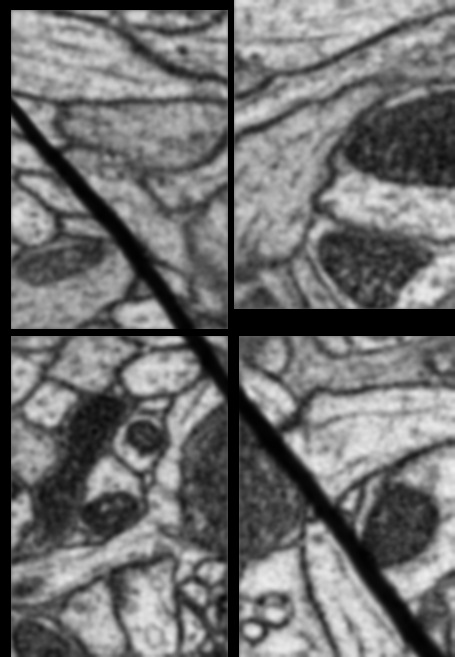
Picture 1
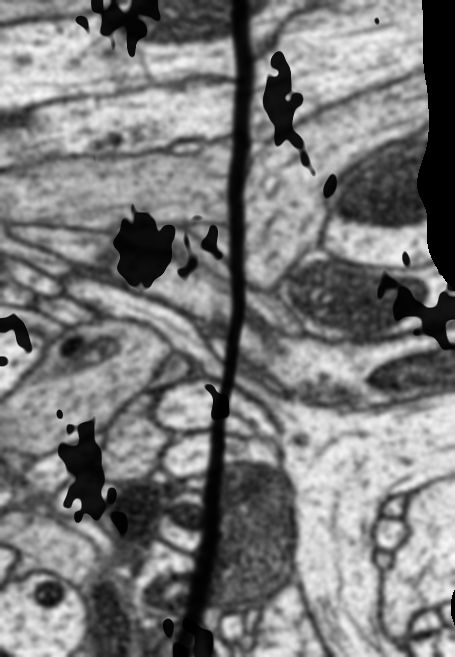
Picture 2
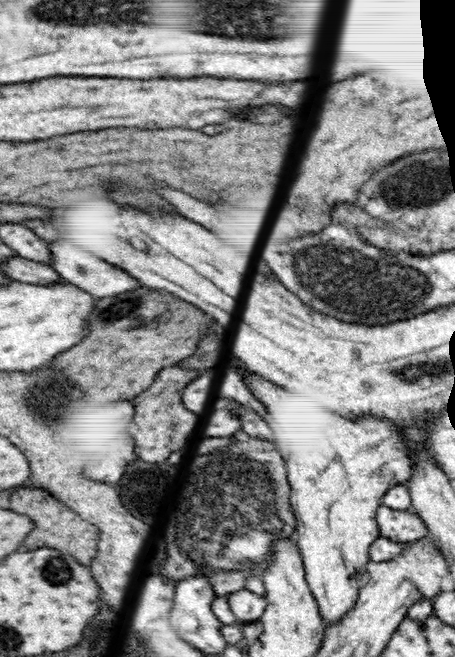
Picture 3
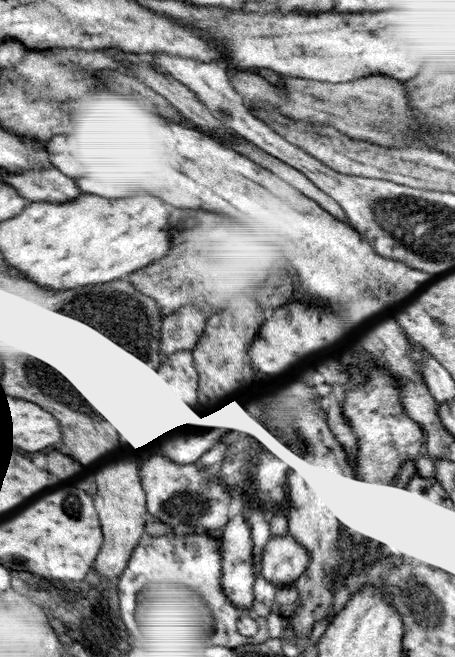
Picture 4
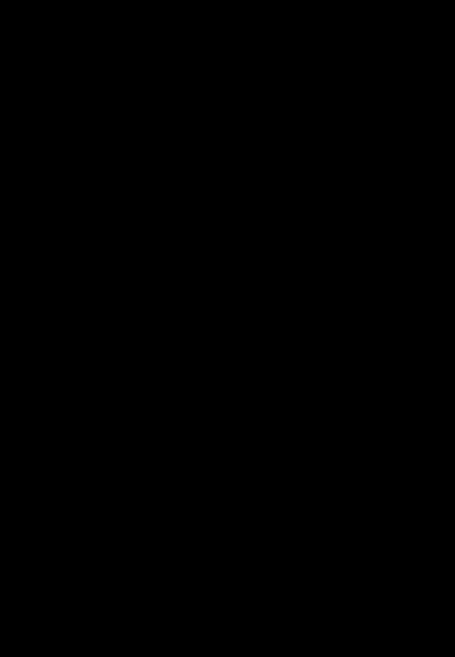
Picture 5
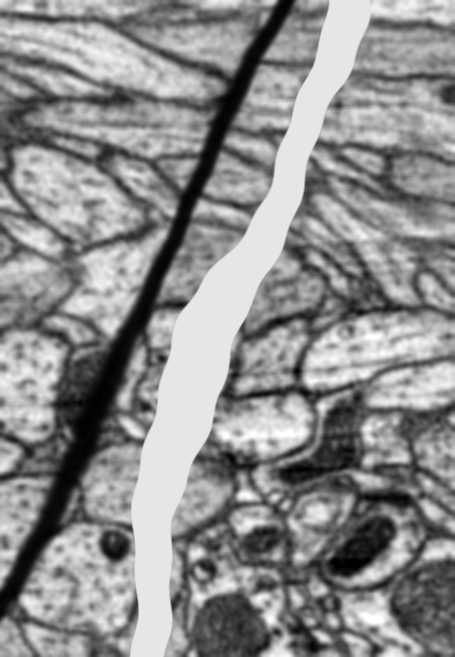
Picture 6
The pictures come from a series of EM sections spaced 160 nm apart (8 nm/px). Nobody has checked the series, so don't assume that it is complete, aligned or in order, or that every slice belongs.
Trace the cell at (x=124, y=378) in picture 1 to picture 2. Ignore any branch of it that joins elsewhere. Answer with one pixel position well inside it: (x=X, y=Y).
(x=192, y=455)

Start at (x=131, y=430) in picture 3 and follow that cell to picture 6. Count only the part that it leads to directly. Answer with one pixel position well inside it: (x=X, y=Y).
(x=267, y=362)

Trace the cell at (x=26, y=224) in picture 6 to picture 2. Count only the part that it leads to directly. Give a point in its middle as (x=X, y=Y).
(x=180, y=330)

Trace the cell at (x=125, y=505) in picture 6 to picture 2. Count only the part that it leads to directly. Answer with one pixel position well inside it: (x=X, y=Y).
(x=45, y=545)

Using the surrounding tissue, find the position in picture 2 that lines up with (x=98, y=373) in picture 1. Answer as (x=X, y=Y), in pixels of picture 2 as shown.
(x=111, y=468)

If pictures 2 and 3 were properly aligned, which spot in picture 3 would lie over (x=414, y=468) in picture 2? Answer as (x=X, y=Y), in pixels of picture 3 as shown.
(x=412, y=467)

